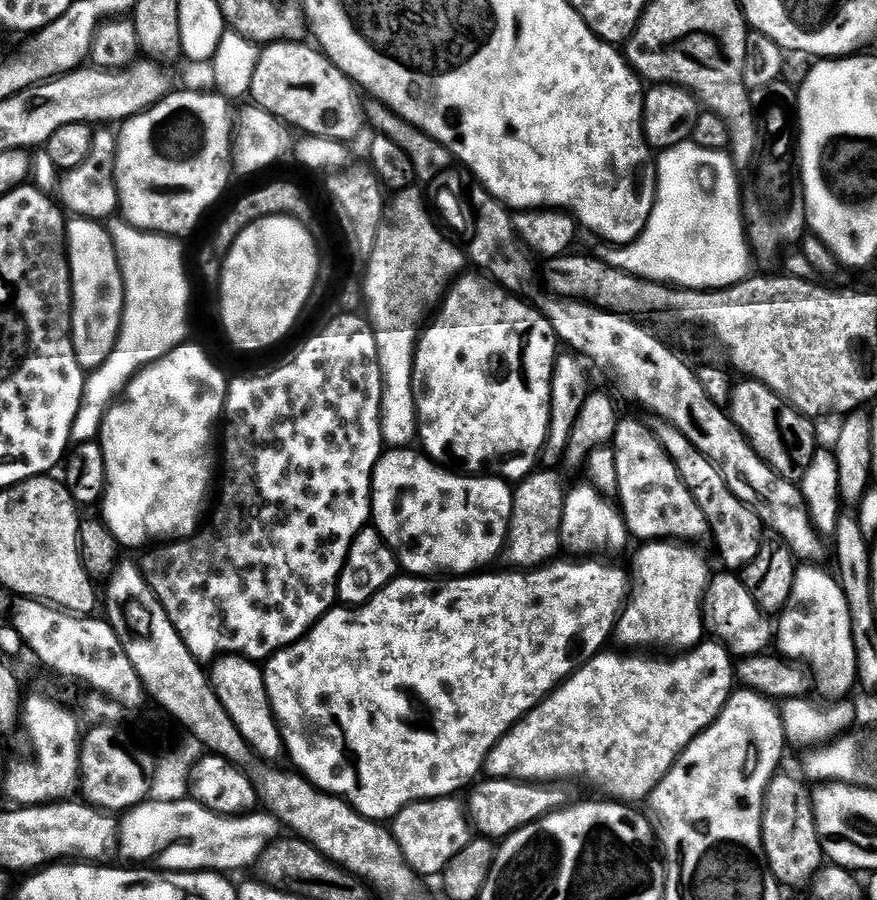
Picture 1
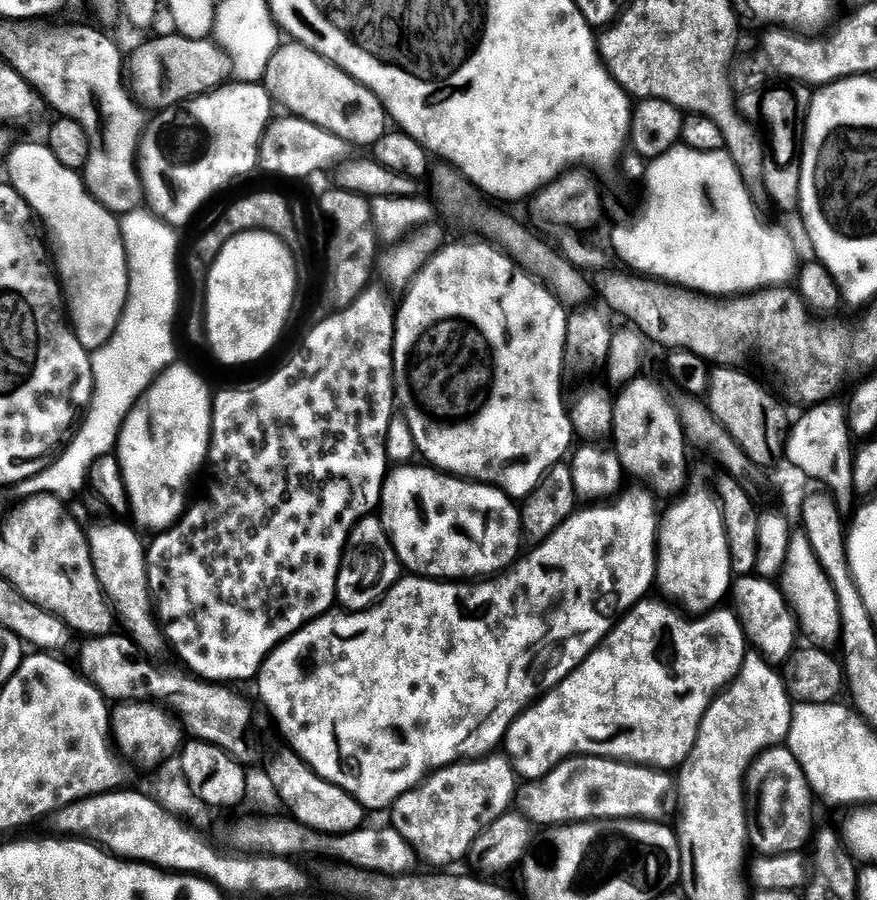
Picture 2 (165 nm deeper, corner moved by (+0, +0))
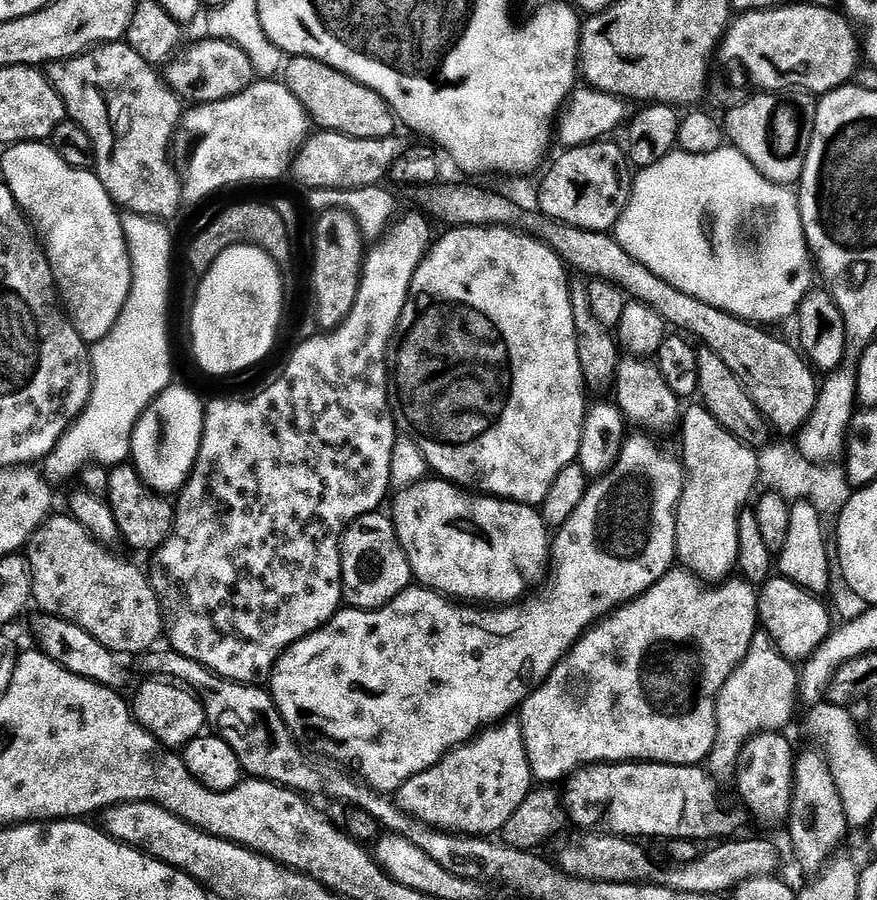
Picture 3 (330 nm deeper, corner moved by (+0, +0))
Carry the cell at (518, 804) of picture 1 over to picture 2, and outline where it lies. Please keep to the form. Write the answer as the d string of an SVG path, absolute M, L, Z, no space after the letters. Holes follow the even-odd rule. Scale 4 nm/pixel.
M572 756L563 760L541 780L529 780L519 789L514 801L520 815L533 825L559 826L583 824L585 820L654 820L659 821L664 812L664 799L673 791L674 780L667 771L643 764L629 764L626 760L607 760L605 756Z

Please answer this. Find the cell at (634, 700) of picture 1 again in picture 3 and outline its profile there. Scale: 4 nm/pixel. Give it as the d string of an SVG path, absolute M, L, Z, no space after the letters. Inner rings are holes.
M673 570L666 573L647 592L643 592L635 600L629 600L627 604L617 608L607 618L601 619L599 623L589 628L572 645L568 655L556 663L552 673L543 683L533 687L531 694L519 709L520 729L533 777L540 782L556 782L552 780L560 779L563 781L586 764L651 762L653 764L703 765L705 763L703 760L707 761L711 757L712 747L716 745L716 699L720 696L722 686L730 678L730 674L746 658L750 650L750 642L758 631L757 599L757 589L743 578L728 578L713 586L693 572Z

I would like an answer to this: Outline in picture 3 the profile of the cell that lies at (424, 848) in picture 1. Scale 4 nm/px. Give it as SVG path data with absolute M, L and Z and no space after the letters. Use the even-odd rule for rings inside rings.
M505 718L485 727L467 744L452 749L434 766L406 781L400 787L398 805L414 818L447 833L491 837L514 818L514 810L522 806L533 787L520 721Z

